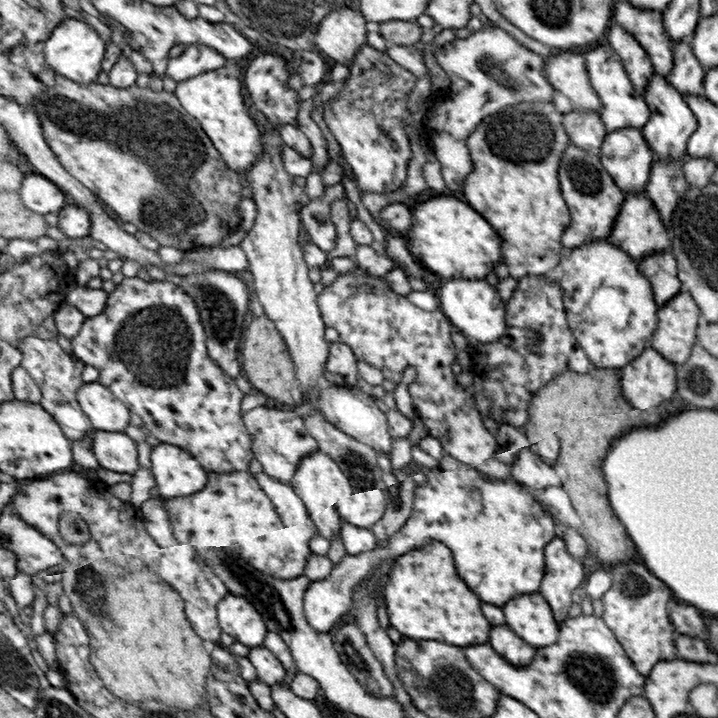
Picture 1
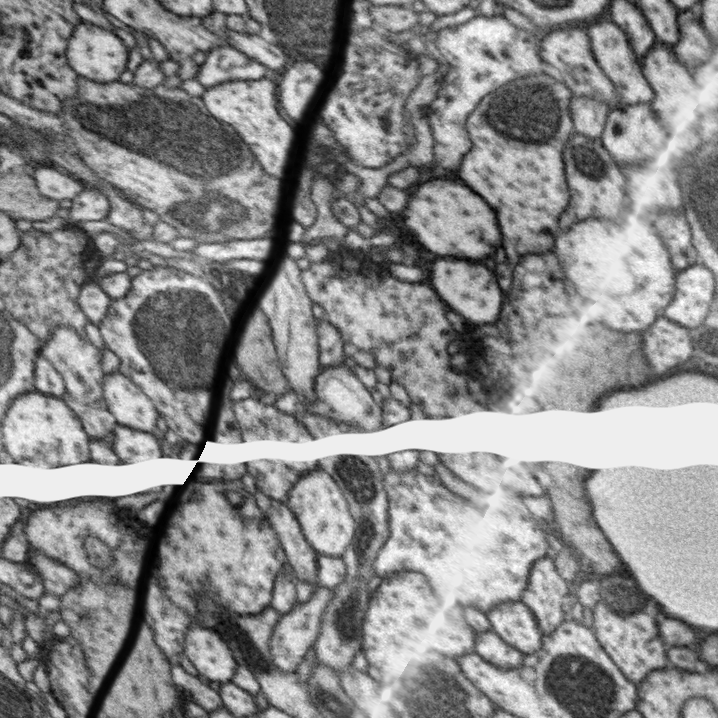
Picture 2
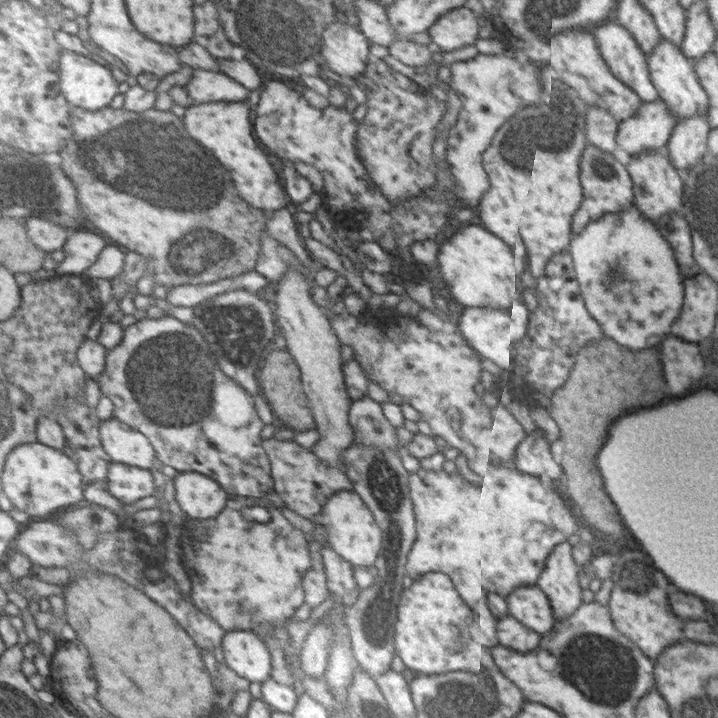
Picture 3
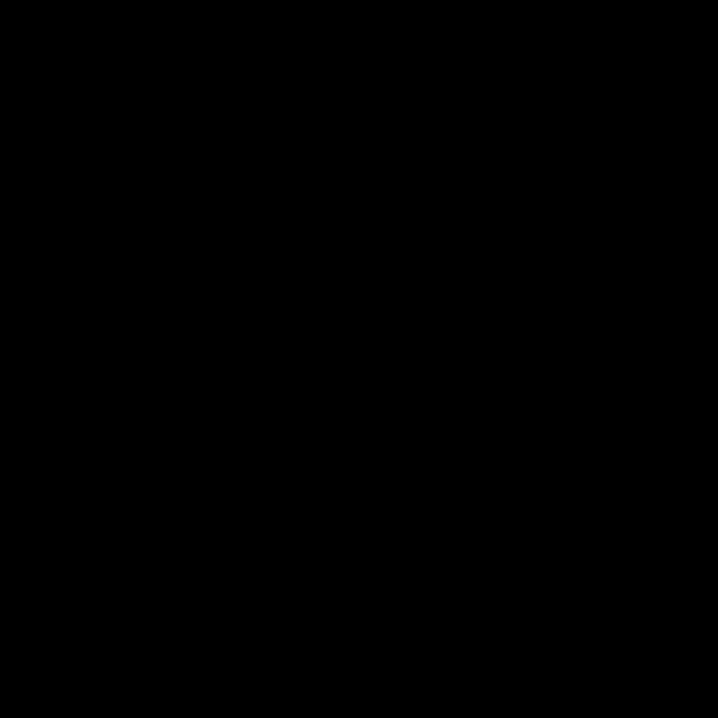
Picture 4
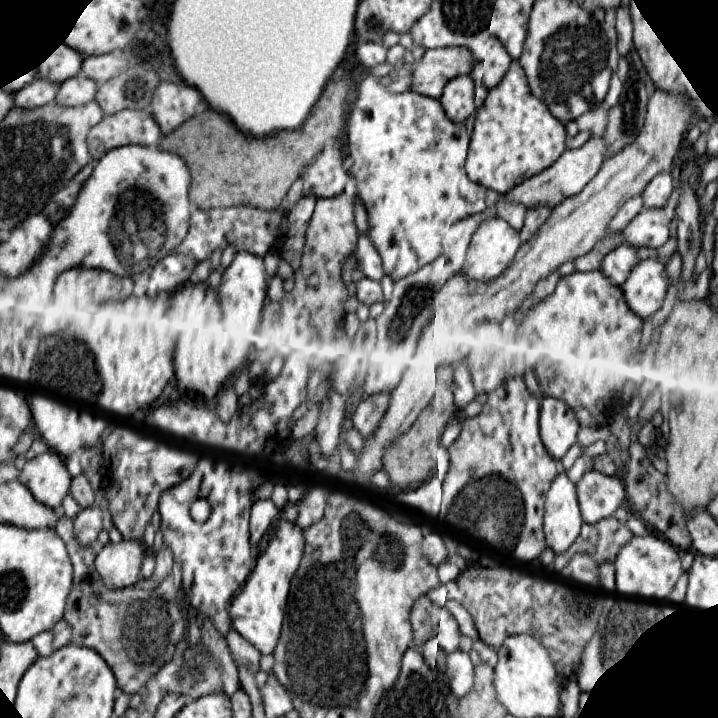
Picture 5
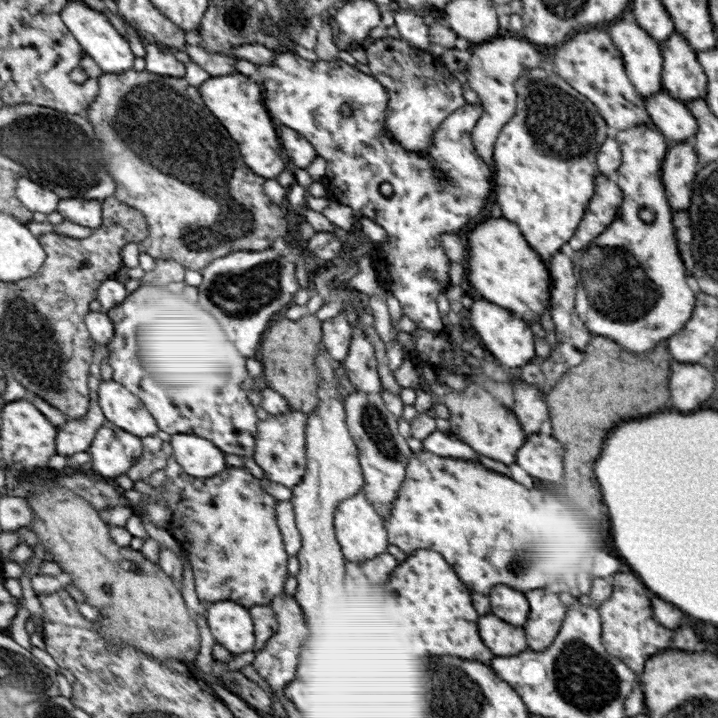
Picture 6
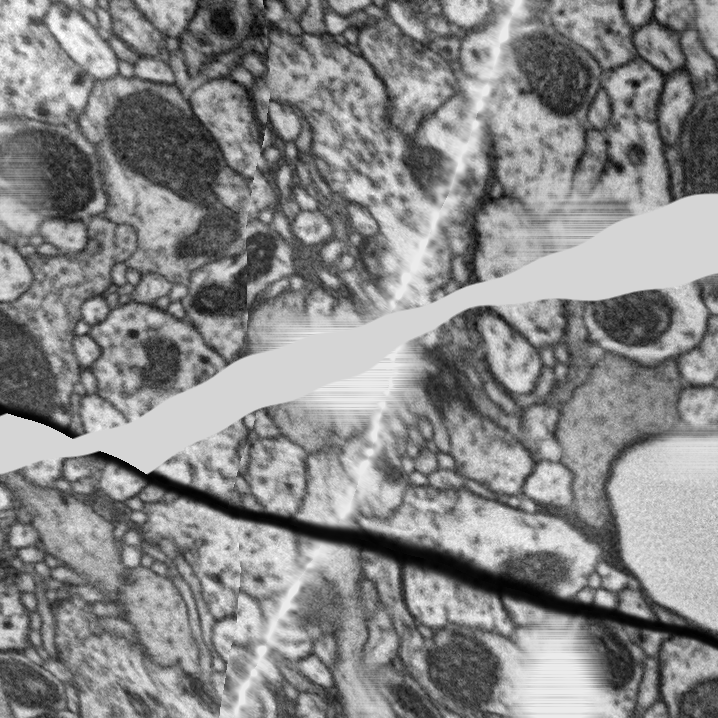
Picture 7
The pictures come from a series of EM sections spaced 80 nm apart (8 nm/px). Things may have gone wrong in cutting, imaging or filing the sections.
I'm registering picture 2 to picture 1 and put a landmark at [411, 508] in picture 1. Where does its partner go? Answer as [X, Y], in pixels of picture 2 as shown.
[381, 530]

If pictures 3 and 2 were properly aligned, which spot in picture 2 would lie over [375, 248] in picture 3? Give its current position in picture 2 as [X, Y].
[349, 204]

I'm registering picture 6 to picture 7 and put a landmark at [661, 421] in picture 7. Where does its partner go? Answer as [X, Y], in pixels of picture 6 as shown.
[653, 400]

